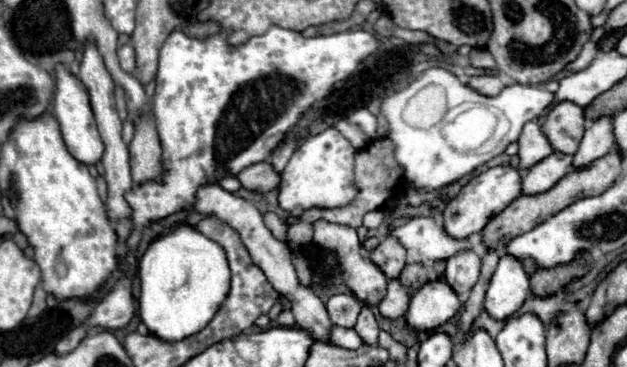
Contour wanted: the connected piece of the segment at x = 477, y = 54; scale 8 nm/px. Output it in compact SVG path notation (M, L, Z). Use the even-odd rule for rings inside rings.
M472 49L468 55L468 61L472 67L480 67L480 69L496 69L496 61L490 55L490 51L486 49Z

